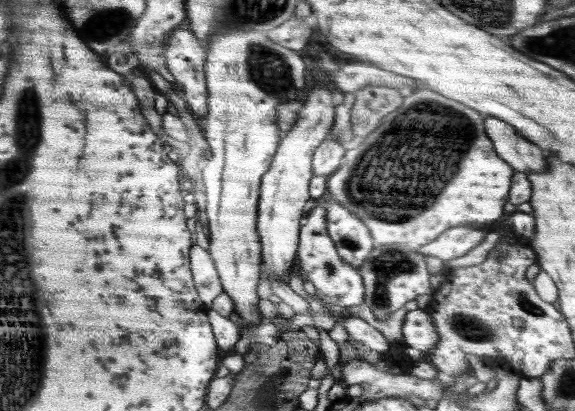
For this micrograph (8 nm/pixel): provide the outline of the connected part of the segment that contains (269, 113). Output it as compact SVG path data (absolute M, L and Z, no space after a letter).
M223 26L221 32L213 34L207 40L205 49L207 57L204 70L208 111L206 117L200 121L200 126L212 154L208 165L202 170L206 197L205 214L209 220L210 232L208 251L216 264L223 291L235 302L235 312L243 320L242 327L253 326L260 324L263 318L258 311L259 297L256 293L262 262L260 238L256 230L261 180L270 168L282 137L276 121L278 108L290 102L288 92L294 92L295 98L292 98L292 101L303 100L302 88L306 86L304 70L309 68L306 68L304 60L300 60L298 52L272 44L262 32L242 32Z

